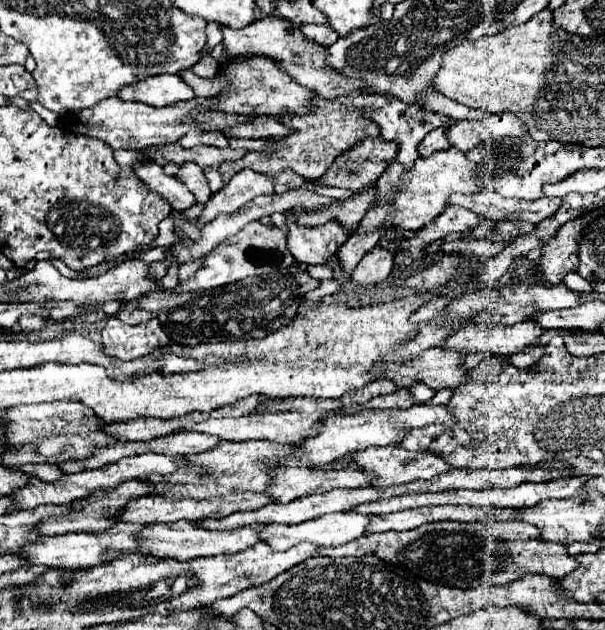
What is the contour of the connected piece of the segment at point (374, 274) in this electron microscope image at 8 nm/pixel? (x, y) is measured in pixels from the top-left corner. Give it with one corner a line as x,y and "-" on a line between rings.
374,247
362,257
362,261
352,271
352,281
358,283
360,287
374,287
376,283
388,277
392,265
394,265
394,251

